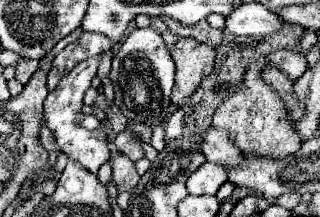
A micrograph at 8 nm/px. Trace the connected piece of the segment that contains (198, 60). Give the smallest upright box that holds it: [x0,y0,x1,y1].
[162,30,216,104]

